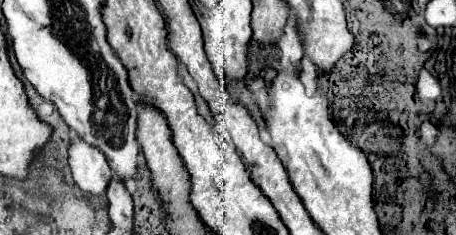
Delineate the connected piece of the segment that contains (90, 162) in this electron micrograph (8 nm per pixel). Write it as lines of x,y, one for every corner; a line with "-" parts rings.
77,140
69,146
69,166
73,172
75,184
87,192
103,196
113,178
113,172
97,148
91,148
83,140

